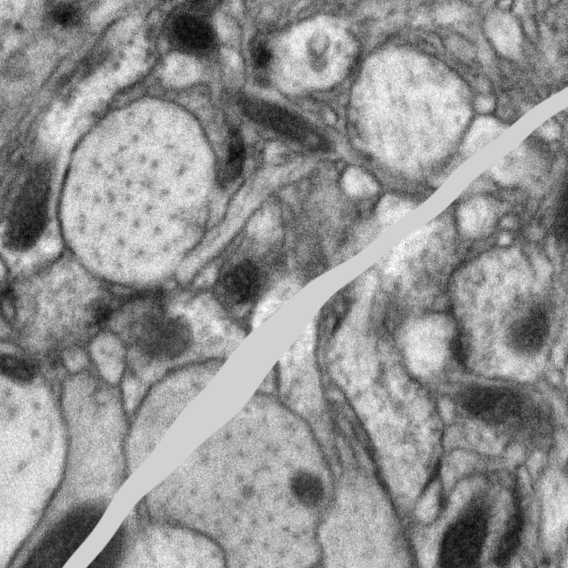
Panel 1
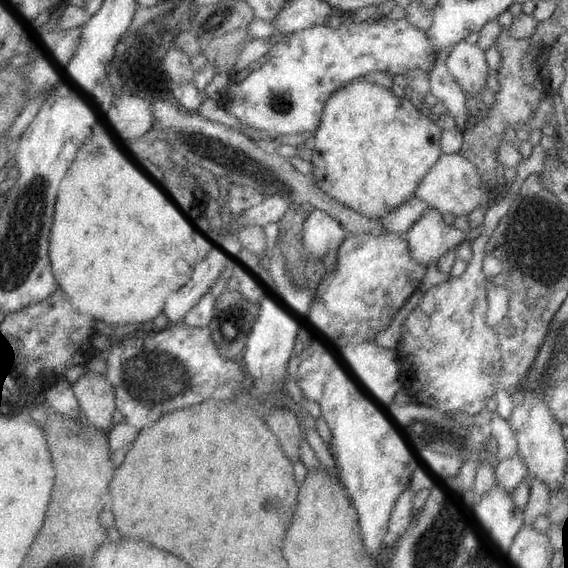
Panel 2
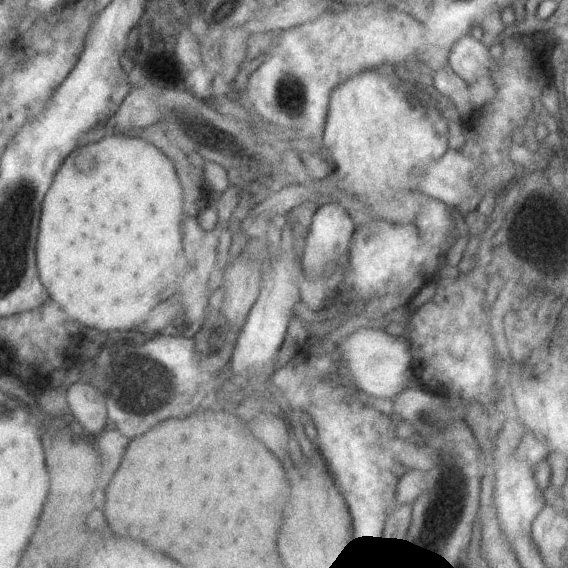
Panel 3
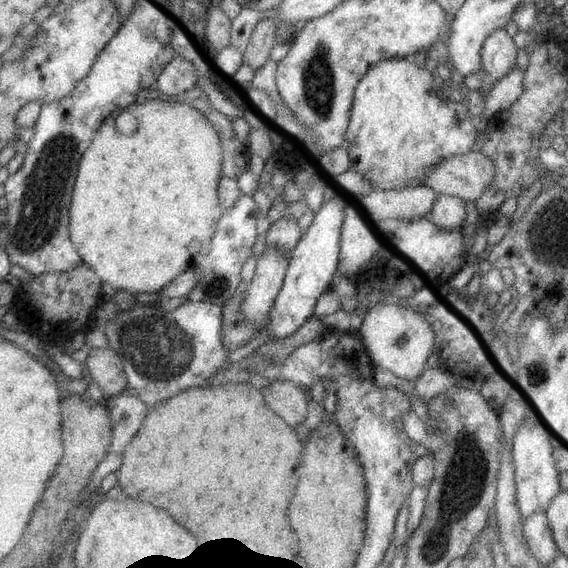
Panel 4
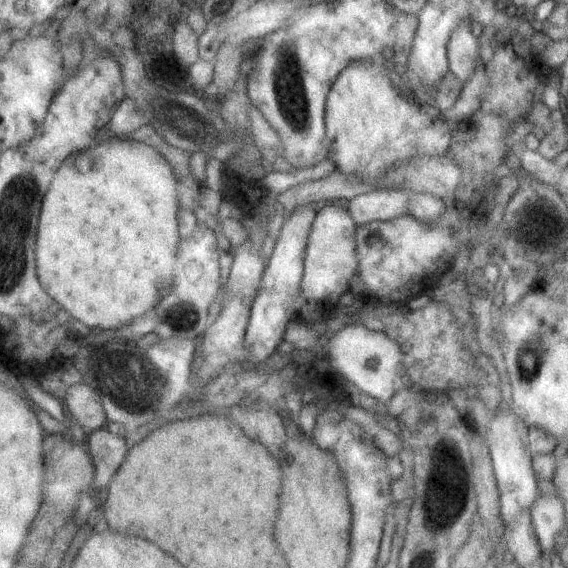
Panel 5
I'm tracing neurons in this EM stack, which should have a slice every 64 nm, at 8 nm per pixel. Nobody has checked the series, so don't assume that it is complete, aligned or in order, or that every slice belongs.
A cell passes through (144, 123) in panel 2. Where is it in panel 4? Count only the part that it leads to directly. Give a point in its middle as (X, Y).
(179, 77)

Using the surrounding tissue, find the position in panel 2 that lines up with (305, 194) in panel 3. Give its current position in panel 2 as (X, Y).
(297, 200)

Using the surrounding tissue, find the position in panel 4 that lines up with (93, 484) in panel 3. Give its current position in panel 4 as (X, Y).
(109, 448)

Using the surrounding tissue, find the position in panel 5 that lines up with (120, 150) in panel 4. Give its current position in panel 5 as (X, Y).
(80, 190)

